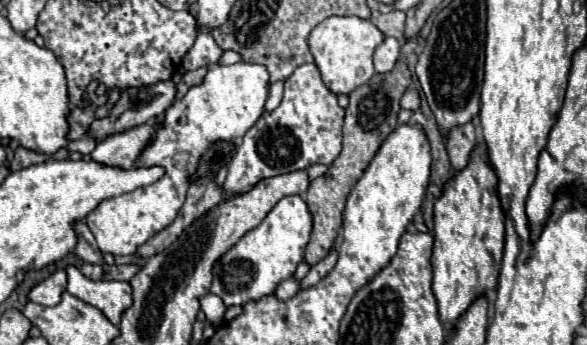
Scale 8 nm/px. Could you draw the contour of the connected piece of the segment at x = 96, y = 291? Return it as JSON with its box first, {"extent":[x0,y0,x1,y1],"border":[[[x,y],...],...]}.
{"extent":[66,267,132,325],"border":[[[66,267],[68,285],[66,291],[94,307],[98,307],[114,325],[120,323],[120,315],[132,305],[132,287],[126,281],[92,281],[76,267]]]}

